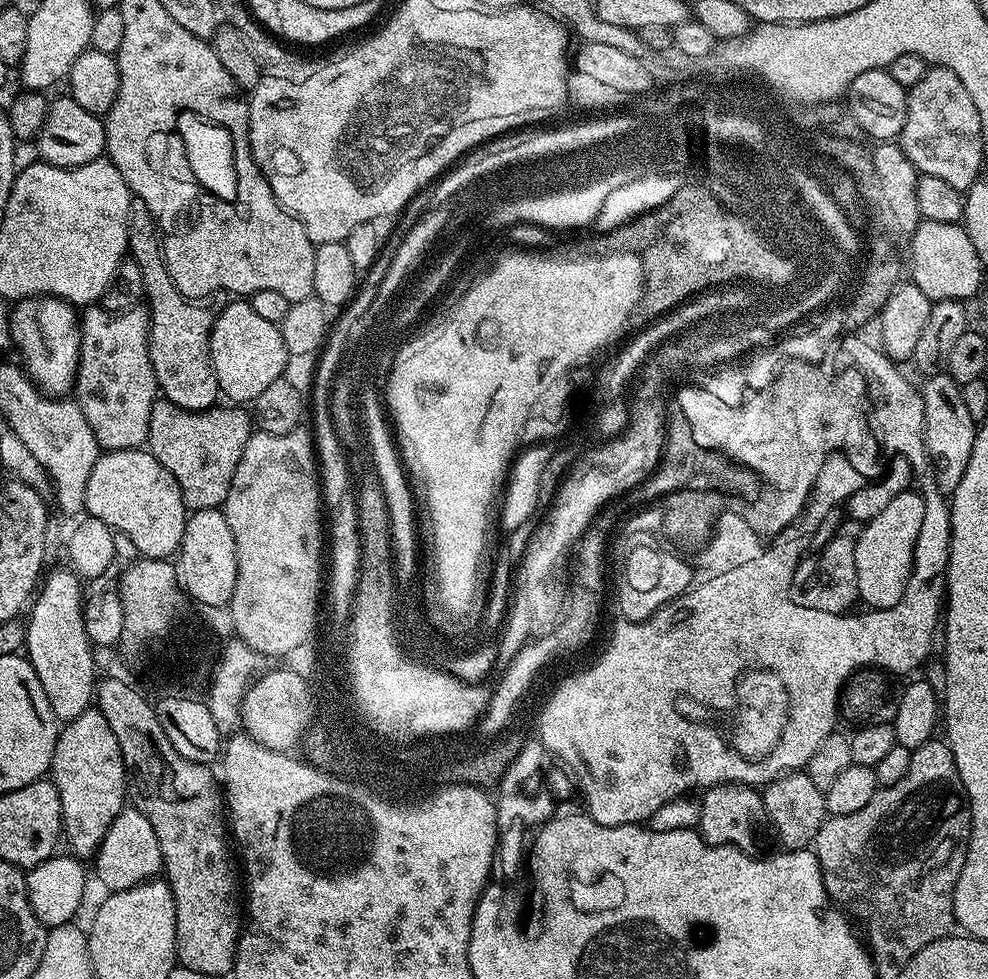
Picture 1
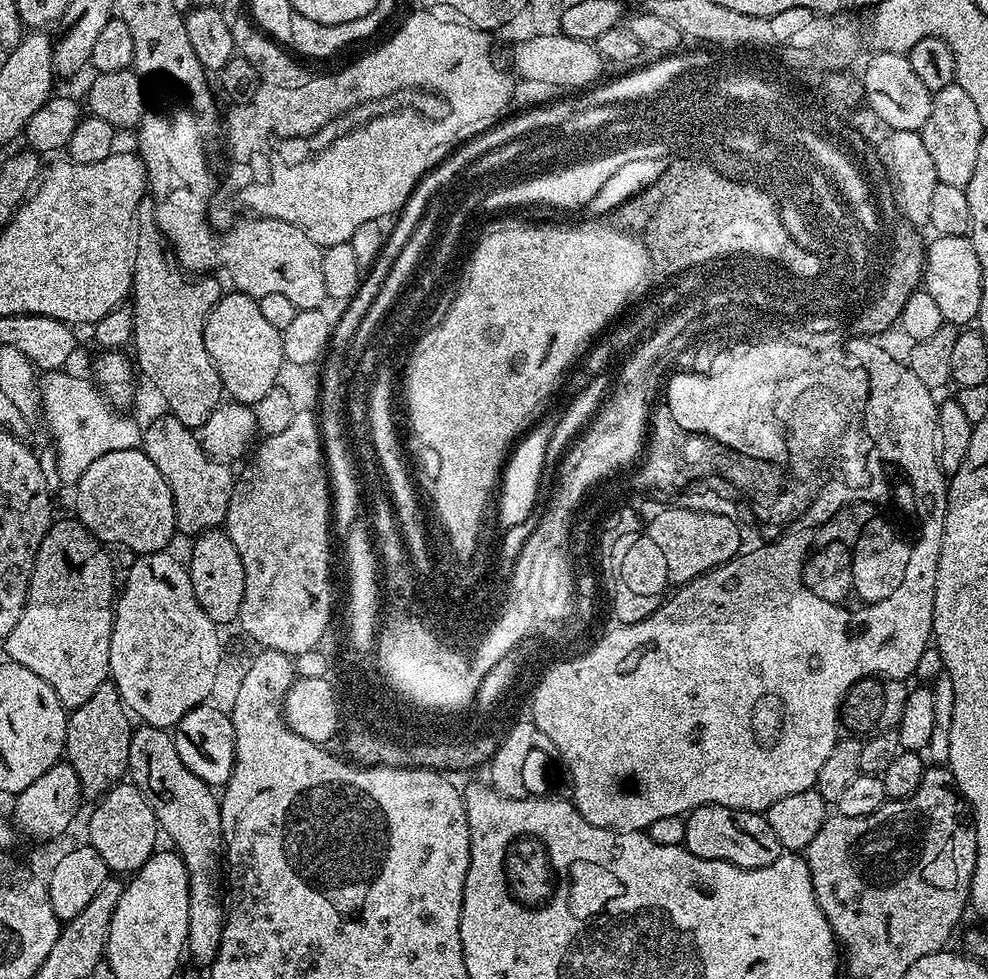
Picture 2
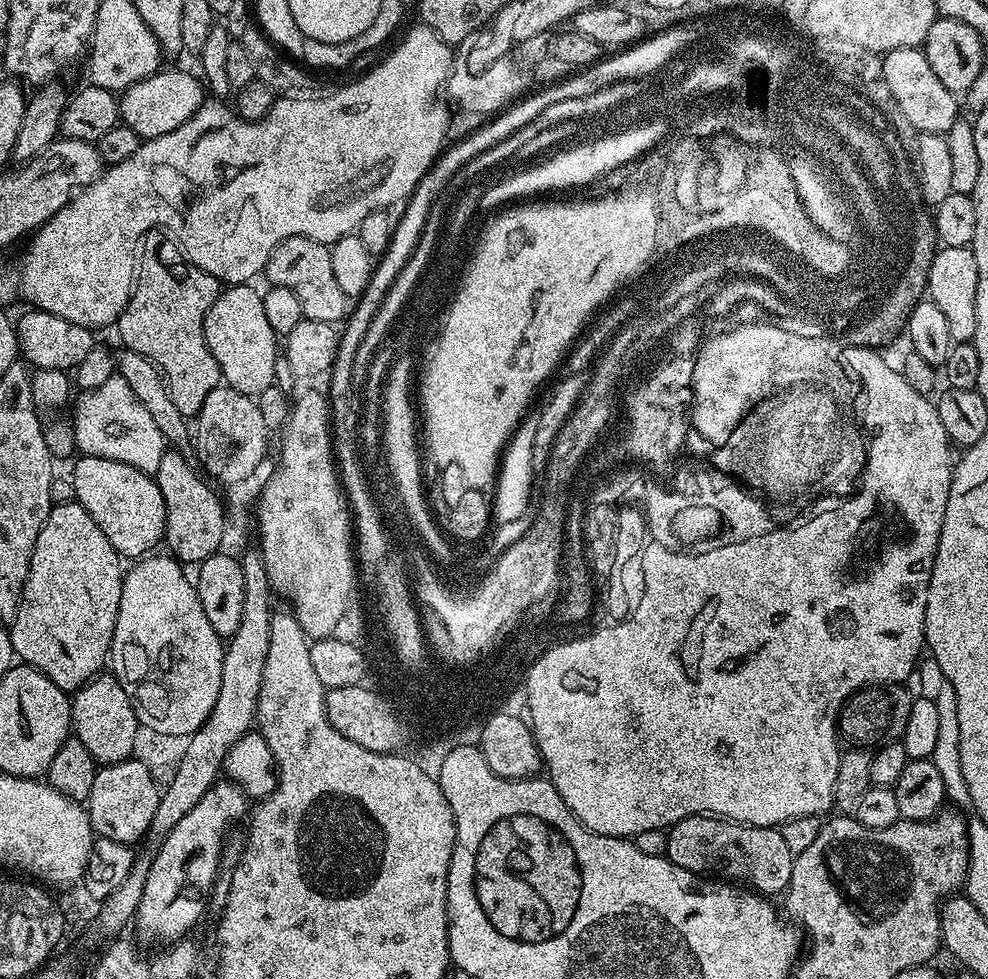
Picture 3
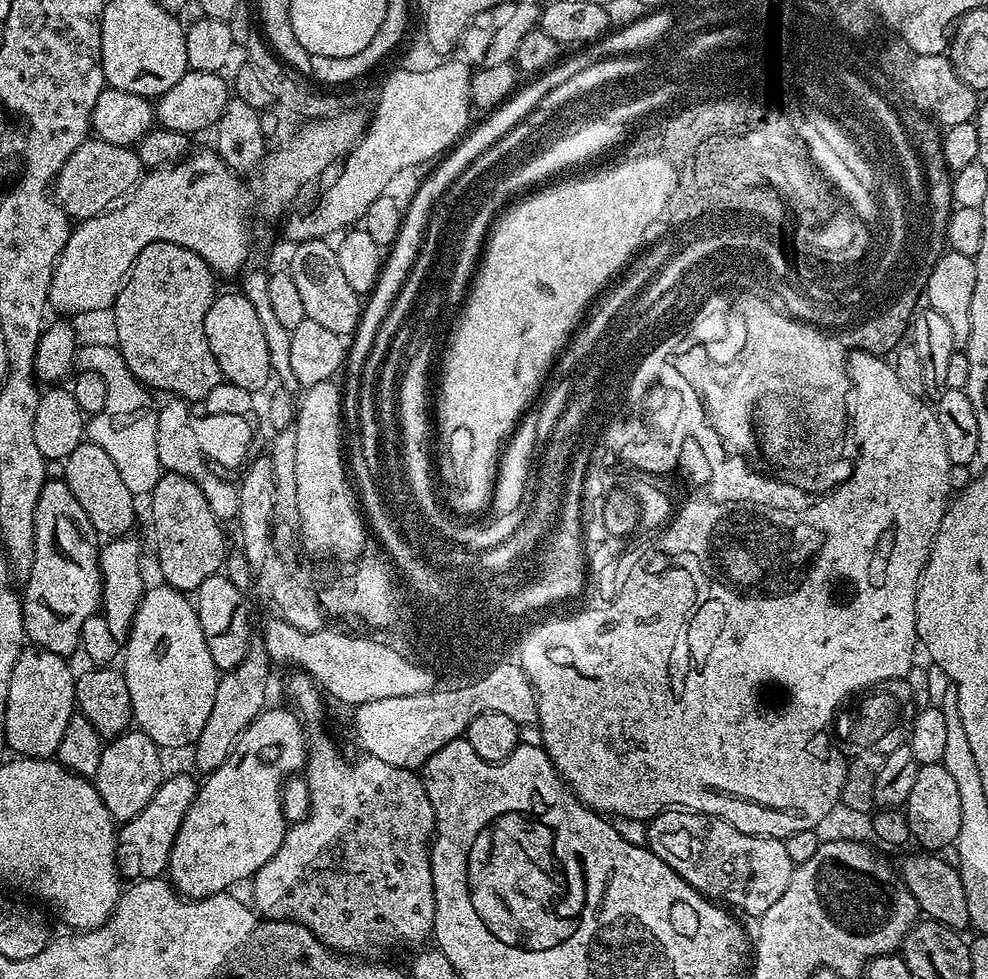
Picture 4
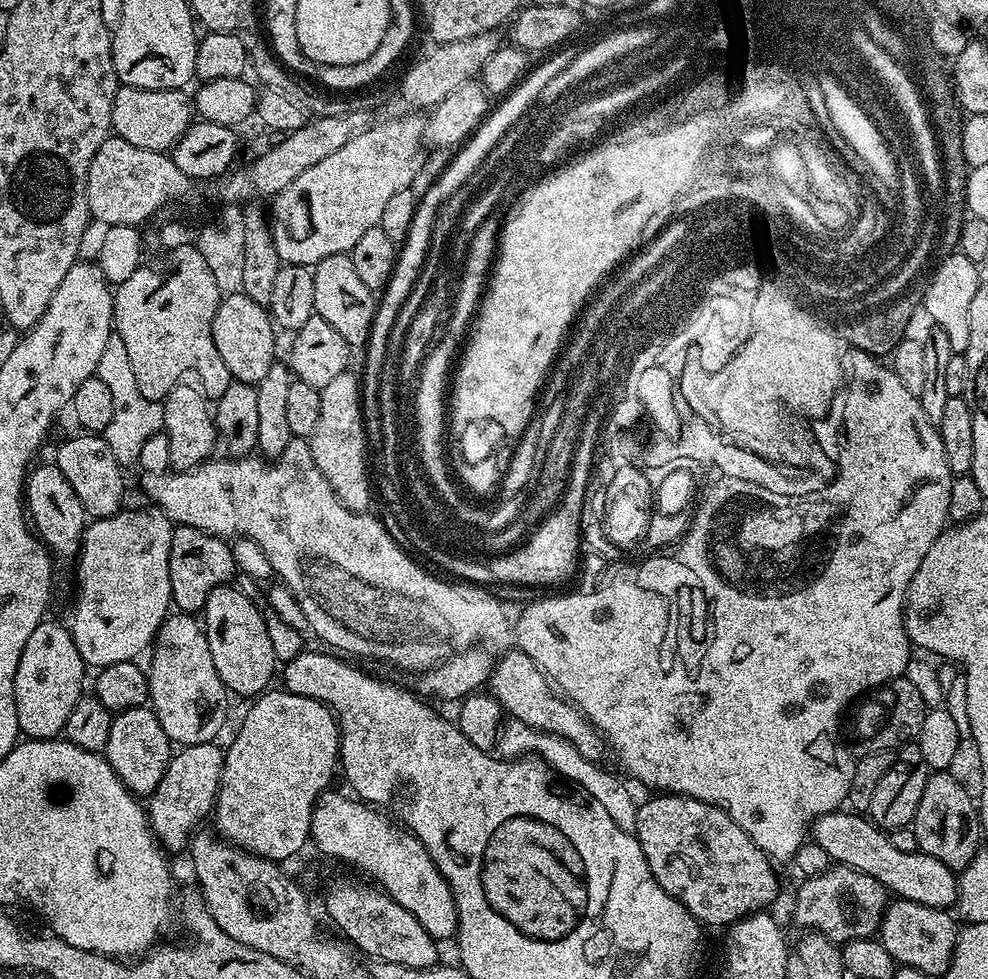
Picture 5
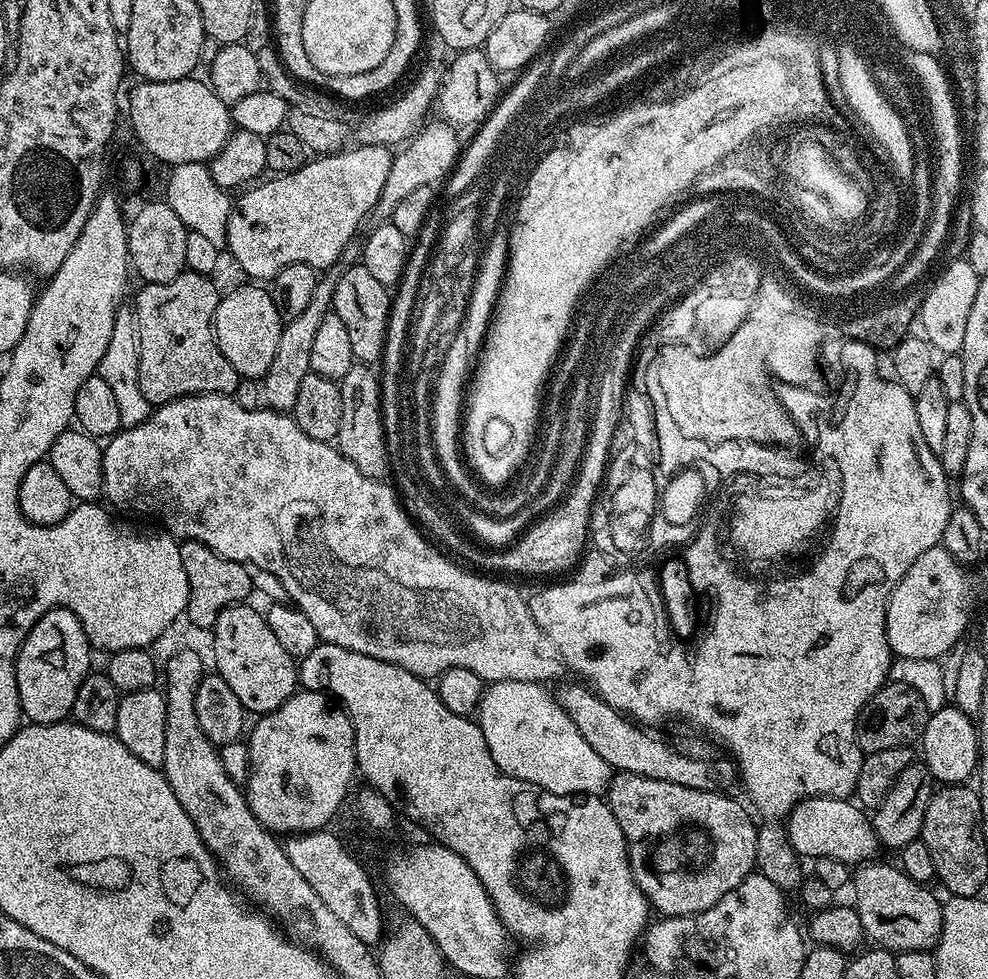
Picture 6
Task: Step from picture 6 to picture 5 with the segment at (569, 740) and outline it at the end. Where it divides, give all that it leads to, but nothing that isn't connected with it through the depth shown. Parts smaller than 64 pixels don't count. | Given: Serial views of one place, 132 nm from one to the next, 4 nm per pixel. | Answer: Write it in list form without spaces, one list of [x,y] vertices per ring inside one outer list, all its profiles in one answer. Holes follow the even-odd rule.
[[[509,719],[500,730],[500,741],[496,743],[495,751],[504,758],[525,758],[535,753],[556,771],[557,777],[579,784],[586,790],[586,794],[592,795],[622,830],[635,833],[638,822],[638,800],[632,797],[631,790],[614,773],[600,768],[604,766],[597,761],[582,758],[582,754],[578,754],[576,747],[568,740],[526,726],[520,720]]]

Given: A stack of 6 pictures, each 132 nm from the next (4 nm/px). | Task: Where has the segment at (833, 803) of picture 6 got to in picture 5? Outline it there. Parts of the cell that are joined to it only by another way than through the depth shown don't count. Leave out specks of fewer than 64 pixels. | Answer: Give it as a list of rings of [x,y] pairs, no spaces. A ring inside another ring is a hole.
[[[851,810],[827,812],[812,821],[810,836],[814,843],[826,850],[829,861],[844,864],[874,878],[899,899],[922,902],[922,906],[945,910],[951,909],[957,903],[958,876],[954,869],[946,866],[946,862],[938,862],[938,858],[919,850],[894,850],[894,842],[888,840],[888,832],[863,815]]]

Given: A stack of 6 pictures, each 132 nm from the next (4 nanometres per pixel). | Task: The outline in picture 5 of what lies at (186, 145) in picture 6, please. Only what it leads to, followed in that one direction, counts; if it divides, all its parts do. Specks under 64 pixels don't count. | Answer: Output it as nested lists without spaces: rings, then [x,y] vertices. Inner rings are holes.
[[[120,87],[114,94],[114,106],[112,107],[112,132],[121,136],[133,146],[142,146],[142,150],[154,150],[155,152],[168,152],[182,138],[182,134],[194,122],[194,108],[184,97],[183,91],[175,88],[163,88],[162,90],[146,90],[145,88]]]

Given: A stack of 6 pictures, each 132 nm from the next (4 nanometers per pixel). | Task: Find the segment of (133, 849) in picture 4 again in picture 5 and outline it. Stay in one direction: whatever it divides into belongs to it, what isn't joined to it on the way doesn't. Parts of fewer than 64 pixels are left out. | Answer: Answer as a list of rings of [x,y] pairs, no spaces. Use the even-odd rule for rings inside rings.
[[[213,742],[209,744],[190,745],[181,747],[179,751],[173,755],[171,762],[168,763],[166,774],[162,778],[162,782],[158,782],[158,786],[153,790],[152,795],[146,800],[146,815],[148,825],[152,828],[152,834],[162,845],[165,853],[180,852],[189,847],[190,841],[197,831],[200,819],[204,815],[211,813],[216,801],[216,792],[220,789],[220,779],[222,778],[222,766],[224,765],[225,749],[219,748],[219,743]]]

